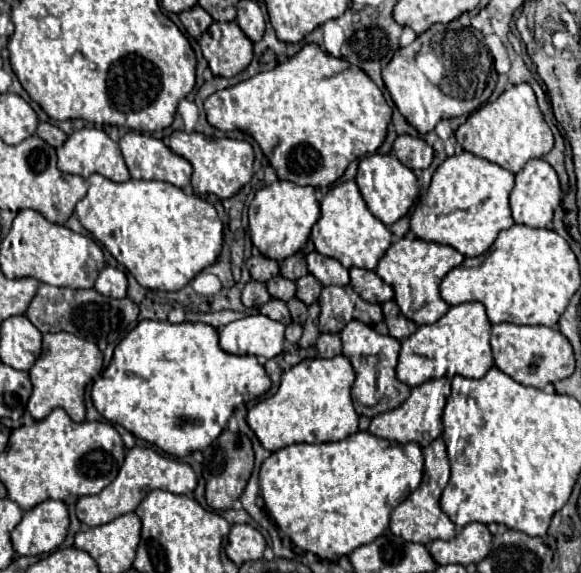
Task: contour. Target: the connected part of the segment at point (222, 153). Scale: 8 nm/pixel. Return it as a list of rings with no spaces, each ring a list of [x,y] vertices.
[[[173,131],[173,135],[169,137],[171,143],[171,151],[175,151],[177,155],[185,157],[191,165],[193,165],[193,177],[191,177],[191,185],[195,189],[197,195],[207,195],[207,193],[215,193],[219,199],[227,199],[233,197],[239,187],[247,185],[253,177],[253,147],[247,141],[239,141],[239,139],[229,139],[229,137],[205,137],[203,133],[185,133],[185,131]]]

